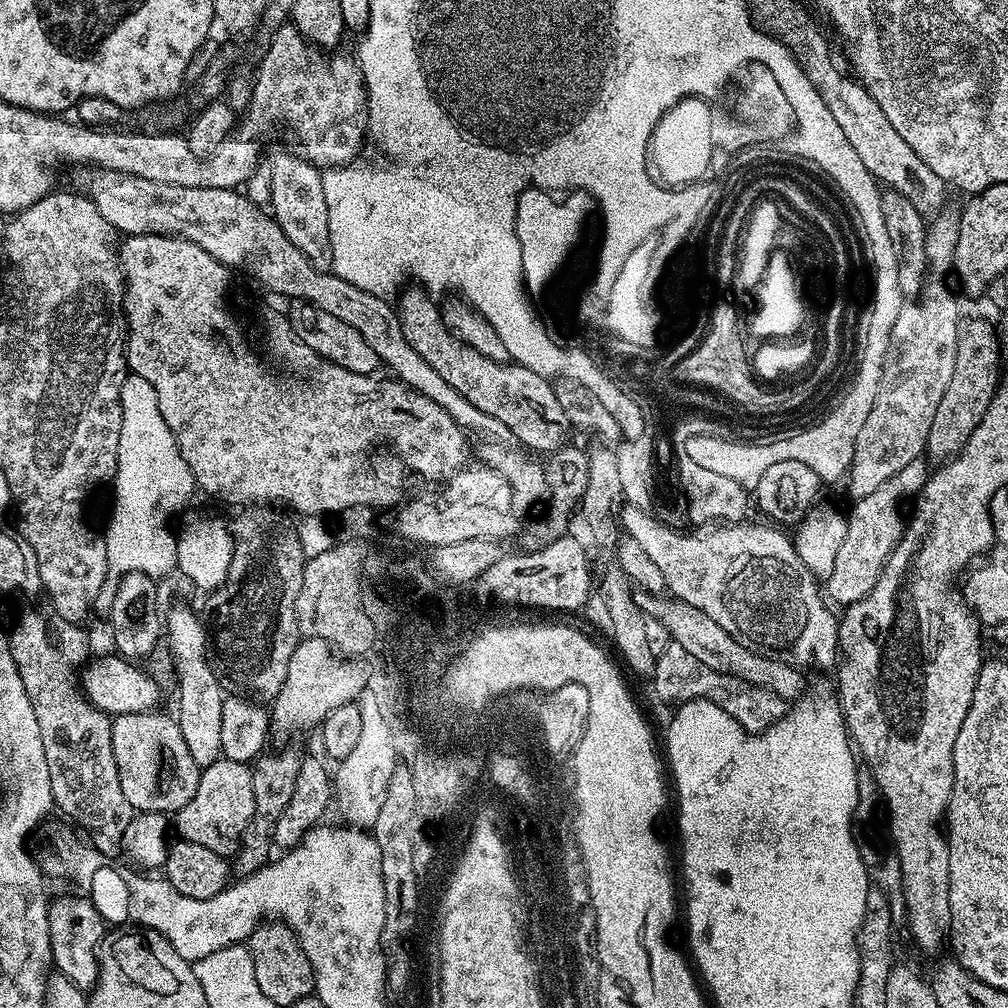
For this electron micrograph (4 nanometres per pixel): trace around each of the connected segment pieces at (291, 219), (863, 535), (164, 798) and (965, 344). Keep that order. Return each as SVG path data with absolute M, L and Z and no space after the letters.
M280 148L268 156L268 164L272 167L272 177L268 180L268 192L272 195L270 212L279 222L286 238L290 238L290 242L294 242L294 246L306 254L315 268L324 270L332 263L332 247L326 193L322 191L322 172L316 165L305 160L303 155L293 152Z
M924 458L915 460L910 462L910 466L898 470L894 478L888 478L886 482L882 482L878 490L859 497L853 503L856 505L853 506L852 513L849 511L846 516L848 520L846 538L839 547L834 570L826 580L827 595L829 597L832 595L840 606L858 602L866 598L870 590L874 590L874 582L878 582L890 554L904 536L906 516L905 513L900 513L900 503L903 502L904 496L915 497L920 489L926 486L929 475L929 461Z
M160 710L139 712L138 714L122 714L112 721L112 741L114 742L114 762L118 762L118 782L122 782L122 794L126 794L126 802L140 814L175 814L194 798L194 790L198 790L201 769L190 758L190 749L182 739L182 730L175 719L163 716Z
M972 320L961 327L954 374L950 374L950 386L946 386L946 394L942 394L938 414L934 414L934 422L930 426L926 449L929 461L947 462L958 455L962 446L966 446L970 434L974 434L978 422L986 414L1002 379L1000 359L1000 338L993 321L991 324L988 320Z

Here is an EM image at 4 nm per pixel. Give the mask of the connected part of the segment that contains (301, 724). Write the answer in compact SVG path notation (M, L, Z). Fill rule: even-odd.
M310 636L301 639L294 654L290 654L286 682L270 704L271 735L284 740L303 728L319 729L332 711L353 703L365 688L362 668L355 667L352 659L341 656L322 638Z

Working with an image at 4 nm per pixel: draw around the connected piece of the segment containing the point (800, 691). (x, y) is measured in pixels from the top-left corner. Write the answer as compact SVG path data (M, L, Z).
M714 618L704 620L706 626L694 626L694 624L667 624L670 626L669 634L675 643L686 650L693 661L705 664L712 672L717 672L720 676L732 676L733 681L745 680L747 684L753 684L759 688L770 690L778 694L782 699L792 702L805 695L804 675L801 669L786 662L778 662L774 658L766 658L746 646L742 646Z

